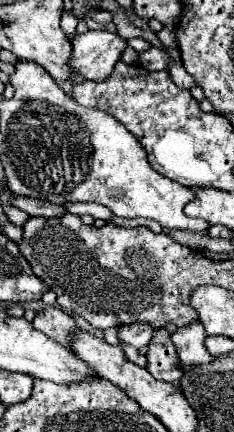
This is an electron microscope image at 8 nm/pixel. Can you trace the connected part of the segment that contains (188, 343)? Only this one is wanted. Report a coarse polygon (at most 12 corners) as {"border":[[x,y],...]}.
{"border":[[200,322],[176,328],[172,342],[182,364],[208,364]]}

